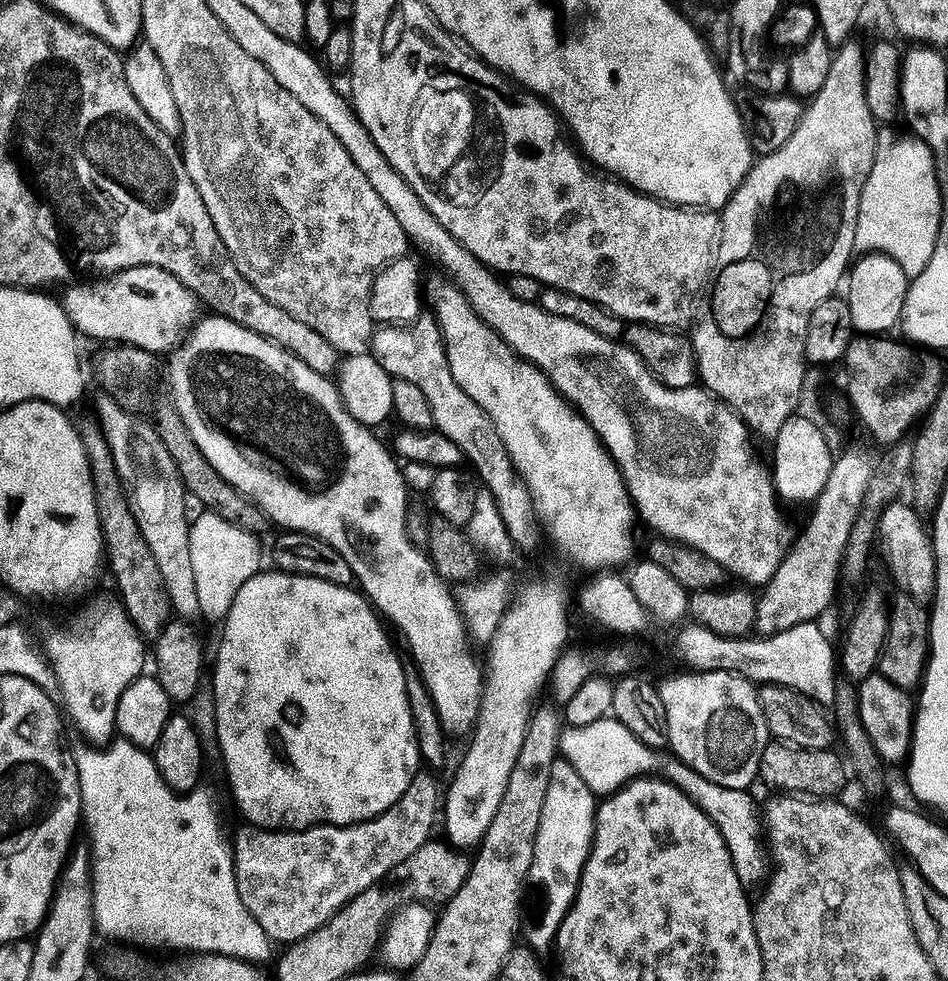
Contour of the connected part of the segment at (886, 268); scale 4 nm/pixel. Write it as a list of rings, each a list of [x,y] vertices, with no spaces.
[[[864,254],[851,265],[850,275],[846,280],[846,299],[850,314],[854,314],[854,326],[860,334],[888,334],[896,323],[901,323],[904,314],[904,303],[908,293],[910,279],[894,260],[885,255]]]

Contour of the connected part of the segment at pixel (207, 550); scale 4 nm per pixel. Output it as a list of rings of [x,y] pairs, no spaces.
[[[207,510],[191,521],[189,530],[190,557],[194,564],[195,585],[198,590],[200,616],[203,619],[223,621],[234,606],[234,598],[238,590],[250,578],[260,575],[264,556],[260,553],[260,544],[255,535],[238,530],[238,526],[230,526],[226,518],[218,518],[218,514]]]

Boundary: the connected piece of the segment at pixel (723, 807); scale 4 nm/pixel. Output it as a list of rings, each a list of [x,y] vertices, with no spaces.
[[[675,758],[669,760],[670,762],[662,772],[663,777],[678,786],[718,826],[719,832],[731,852],[732,861],[735,863],[735,869],[738,870],[740,881],[748,888],[752,888],[760,882],[762,884],[770,872],[770,858],[767,849],[760,847],[764,828],[759,803],[756,804],[749,791],[720,787],[716,783],[710,782],[709,779],[702,777],[702,774],[698,774],[697,771],[686,766],[680,760]]]

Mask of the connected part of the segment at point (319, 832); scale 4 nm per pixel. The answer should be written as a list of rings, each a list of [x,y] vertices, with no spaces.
[[[428,770],[417,772],[415,778],[410,782],[410,790],[406,790],[406,794],[402,794],[402,798],[398,798],[396,805],[390,810],[386,810],[386,814],[382,814],[373,820],[367,820],[364,824],[352,824],[349,828],[321,826],[318,828],[307,828],[305,832],[281,832],[255,826],[244,826],[244,829],[236,836],[236,846],[234,844],[236,885],[246,910],[256,919],[258,926],[262,926],[262,930],[266,930],[269,940],[277,945],[284,944],[283,946],[291,946],[297,944],[300,940],[305,940],[310,934],[317,932],[323,924],[330,923],[336,917],[337,912],[343,910],[354,898],[358,898],[363,892],[373,888],[375,884],[387,880],[395,868],[402,866],[402,862],[406,862],[406,858],[418,854],[418,850],[422,850],[422,846],[430,843],[433,839],[432,831],[438,828],[438,817],[442,812],[442,788],[436,785],[434,777],[436,776]]]

